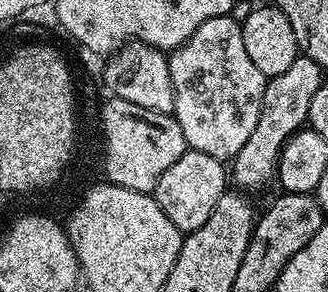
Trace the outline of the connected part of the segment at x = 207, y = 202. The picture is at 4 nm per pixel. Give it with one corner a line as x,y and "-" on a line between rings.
188,149
162,174
162,179
158,179
154,196
166,219
187,235
198,231
198,227
210,219
214,207
218,207
218,199
222,199
229,185
230,173
225,162
214,159
214,155
202,155
197,149

